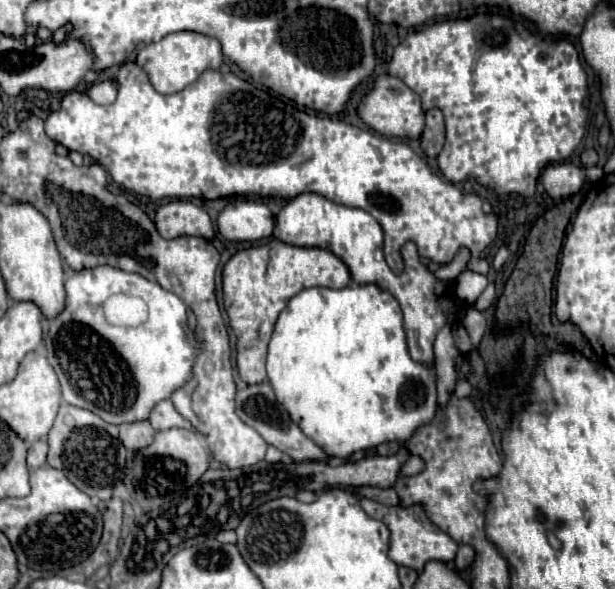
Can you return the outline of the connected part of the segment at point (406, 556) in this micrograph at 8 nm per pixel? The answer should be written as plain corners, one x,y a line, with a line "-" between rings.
361,499
361,507
365,509
365,513
369,513
375,519
381,519
389,531
391,531
391,545
389,545
389,557
403,567
415,569
421,573
421,569
429,563
429,561
443,561
443,563
451,563
457,555
459,545
445,533
441,531
425,513
423,505
411,505
411,507
387,507
381,505
373,499

